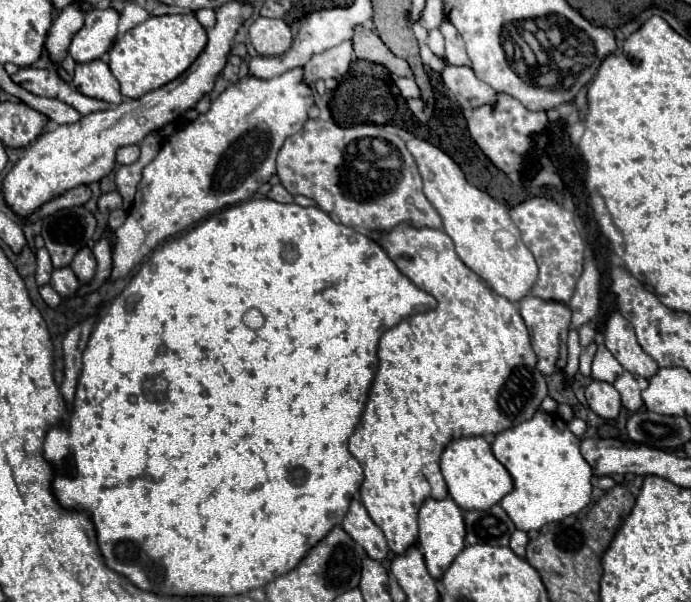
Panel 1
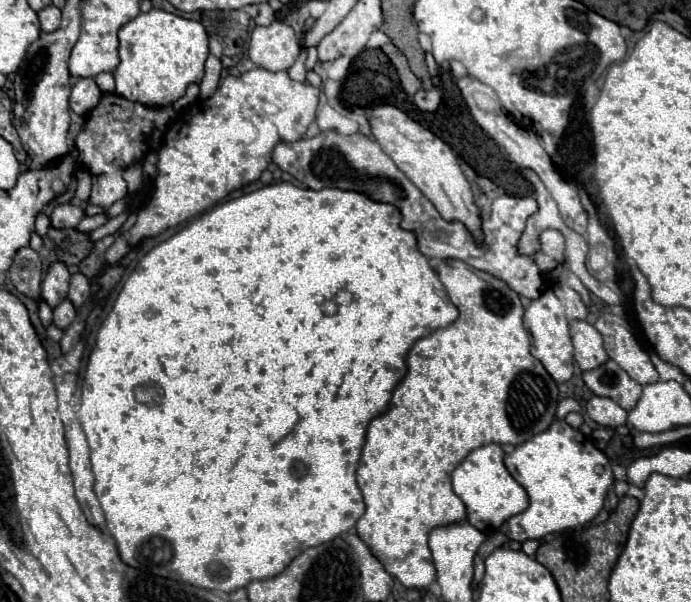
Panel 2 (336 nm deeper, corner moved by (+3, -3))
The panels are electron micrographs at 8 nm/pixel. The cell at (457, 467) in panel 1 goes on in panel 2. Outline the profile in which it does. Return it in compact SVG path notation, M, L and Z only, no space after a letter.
M486 444L472 450L452 472L452 488L466 506L466 520L480 532L498 530L510 516L520 514L528 506L526 490L510 476L504 466L504 452L500 444Z

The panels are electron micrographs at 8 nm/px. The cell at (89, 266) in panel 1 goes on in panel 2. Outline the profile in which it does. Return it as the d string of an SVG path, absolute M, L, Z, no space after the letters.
M74 274L70 278L70 292L68 292L68 298L72 300L72 304L76 308L80 308L90 296L90 280L84 276L84 274Z

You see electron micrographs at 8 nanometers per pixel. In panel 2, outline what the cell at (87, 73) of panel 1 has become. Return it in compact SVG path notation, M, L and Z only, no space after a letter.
M80 78L74 86L72 86L72 96L70 96L70 108L84 116L86 112L94 110L98 106L102 98L102 92L98 88L98 84L92 78Z

